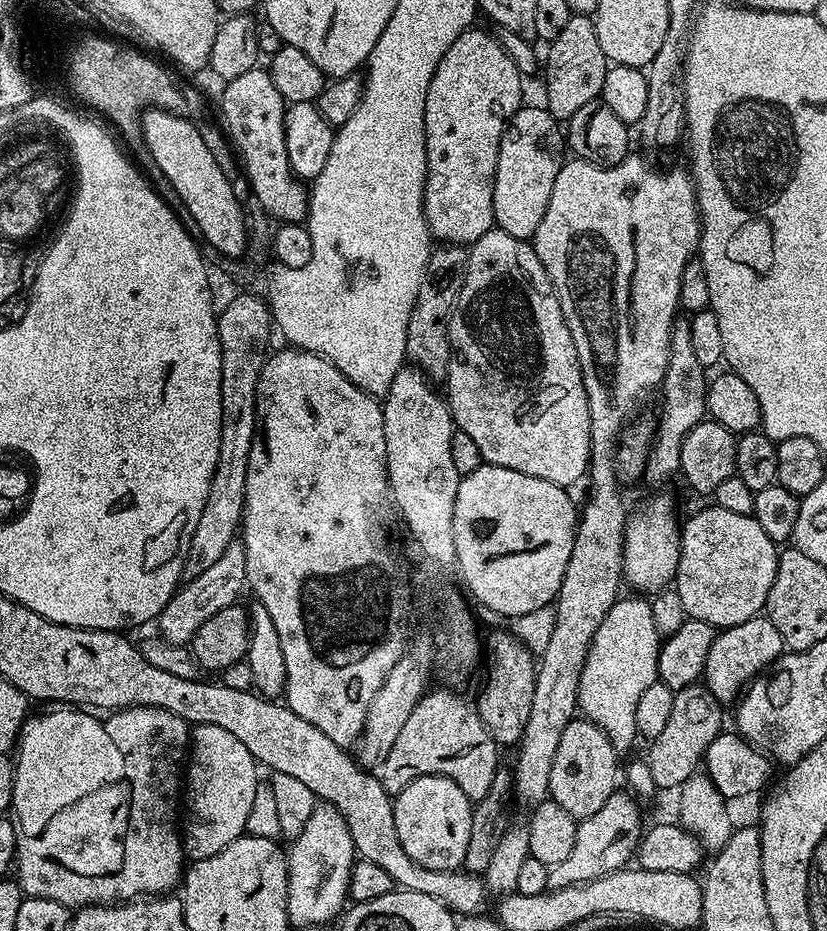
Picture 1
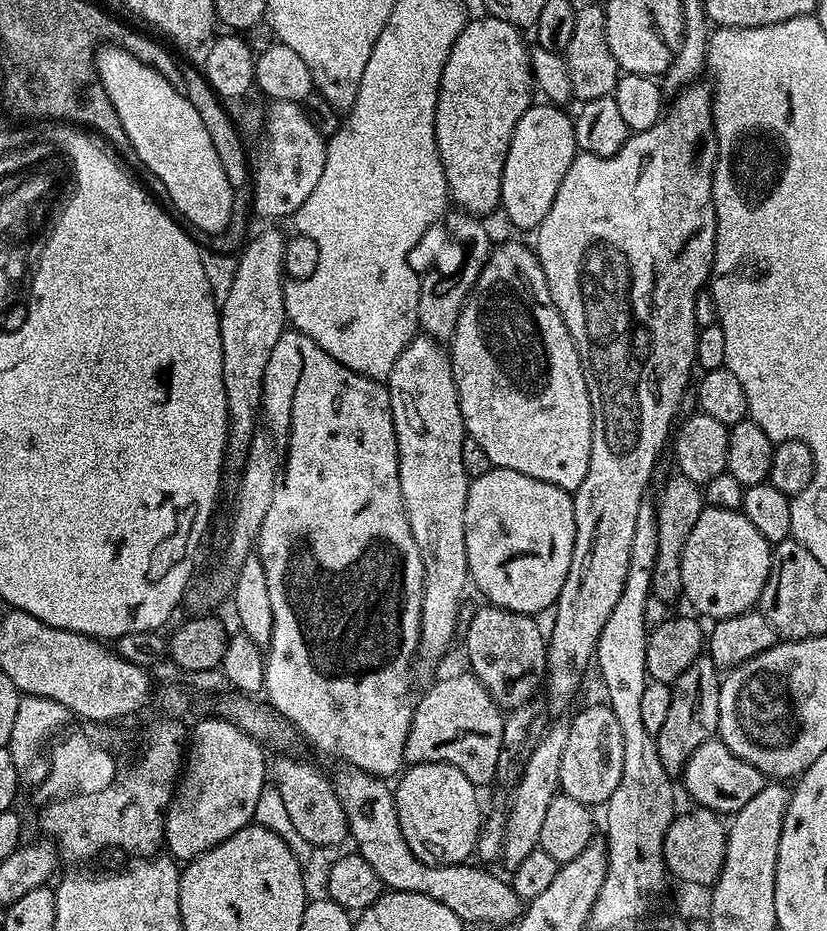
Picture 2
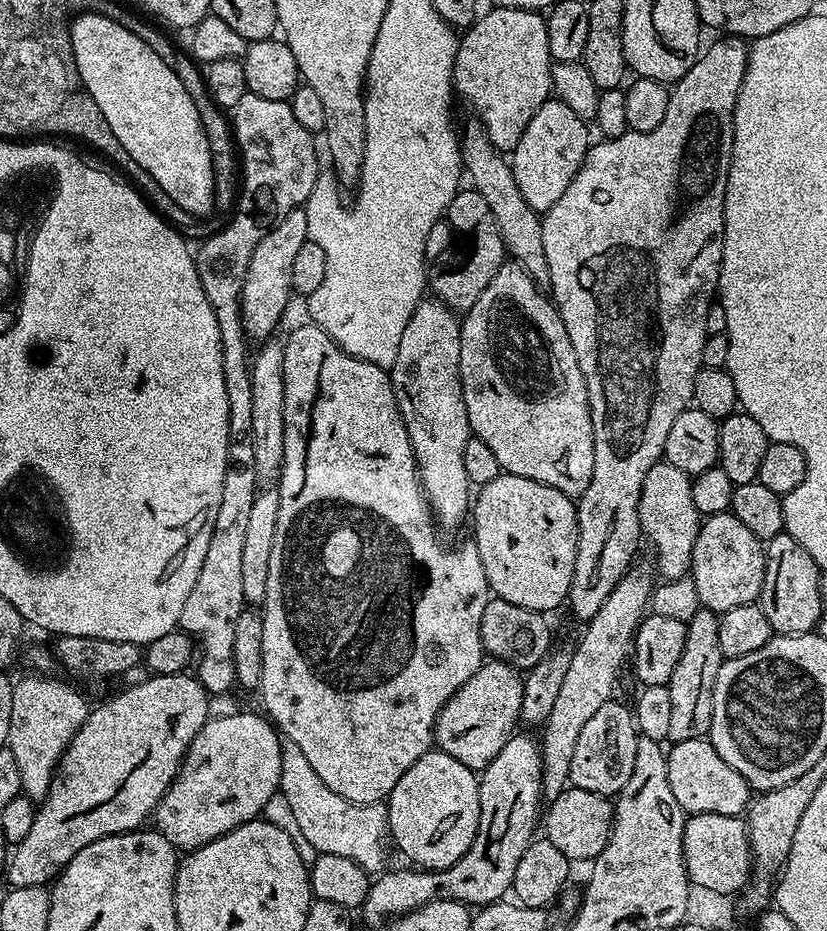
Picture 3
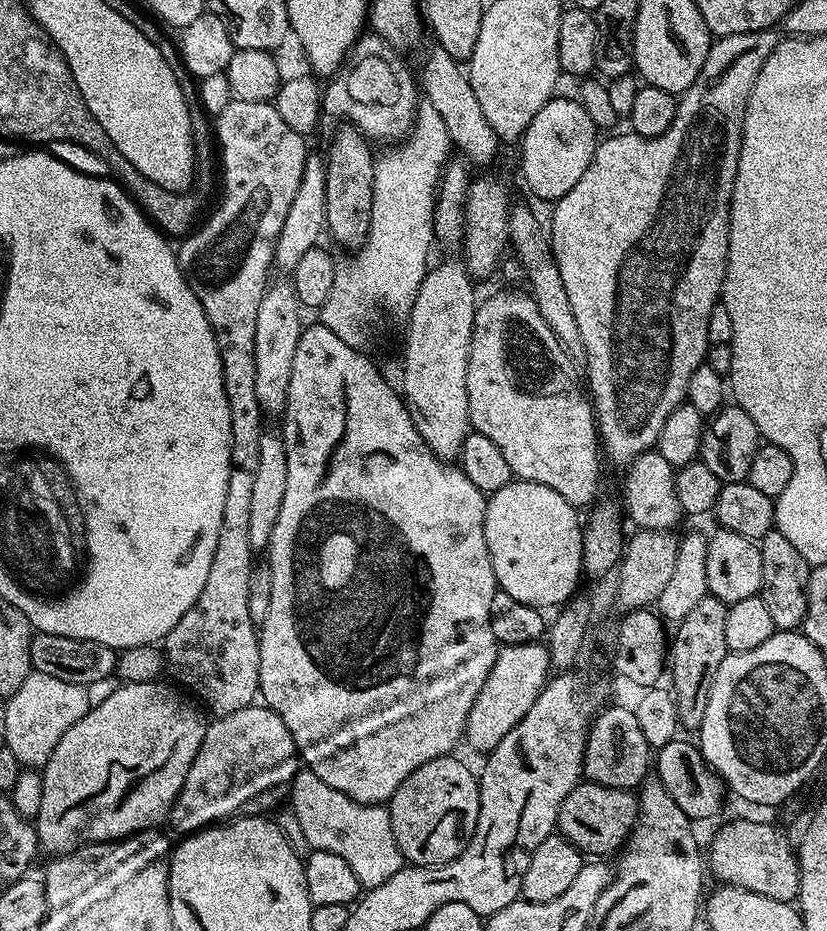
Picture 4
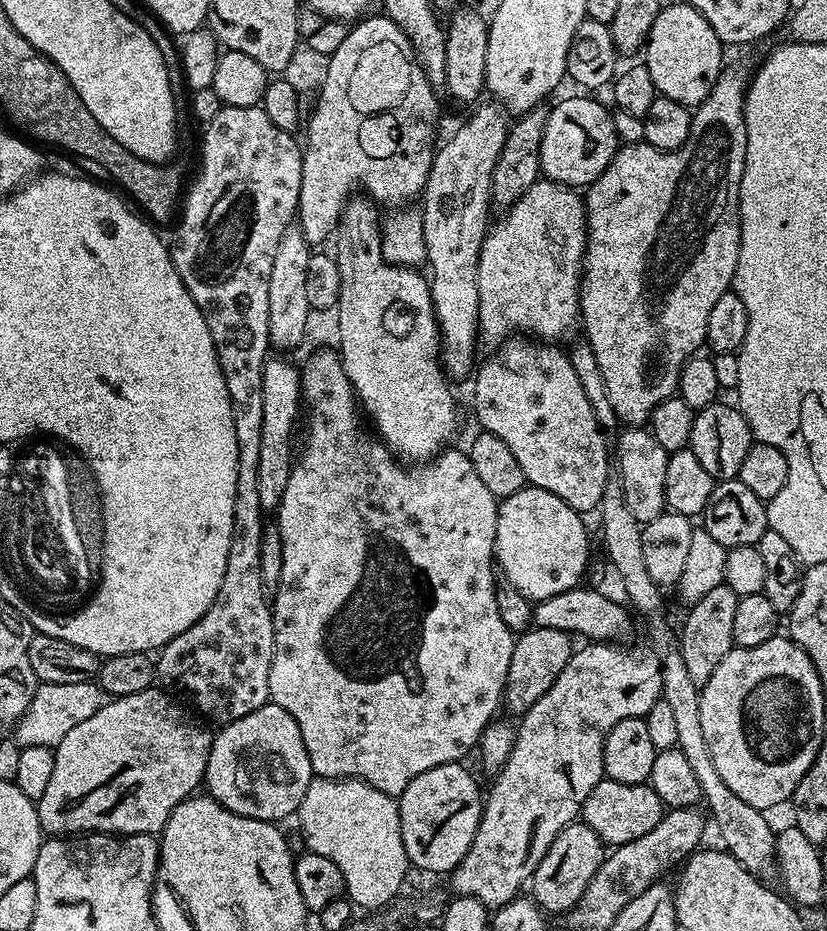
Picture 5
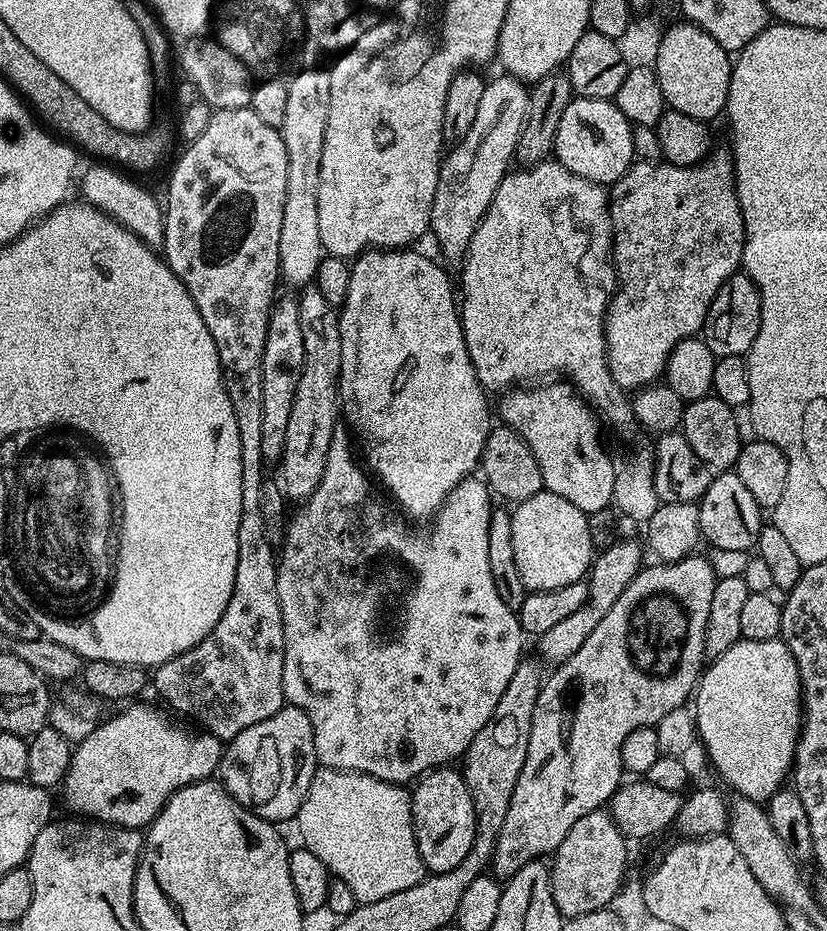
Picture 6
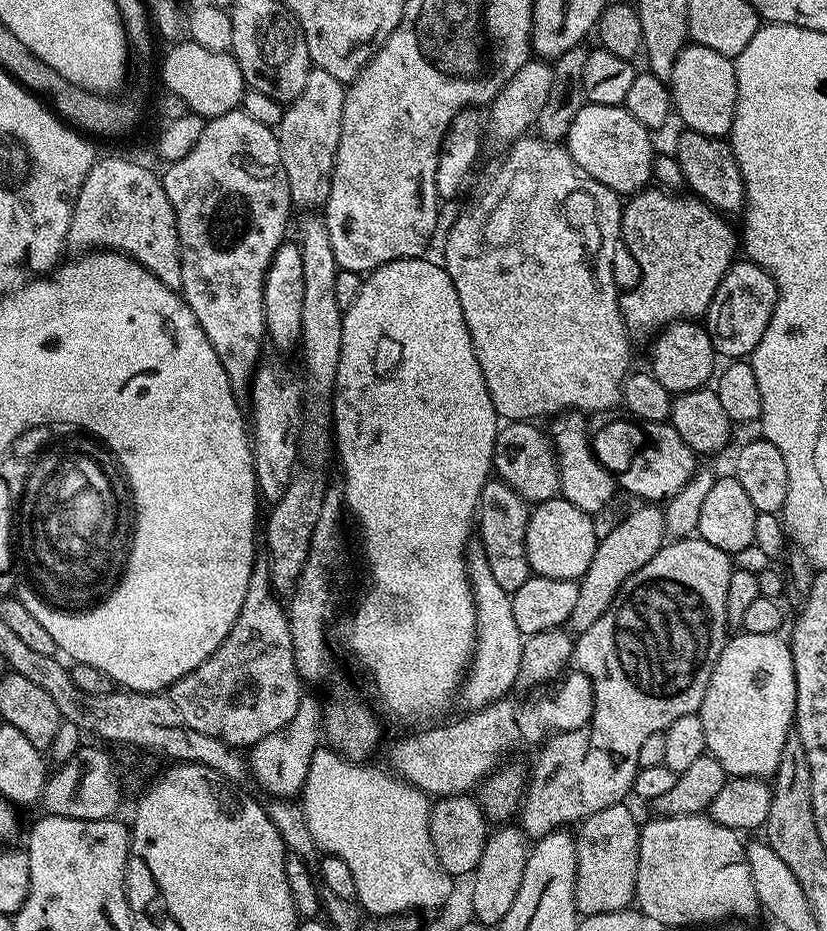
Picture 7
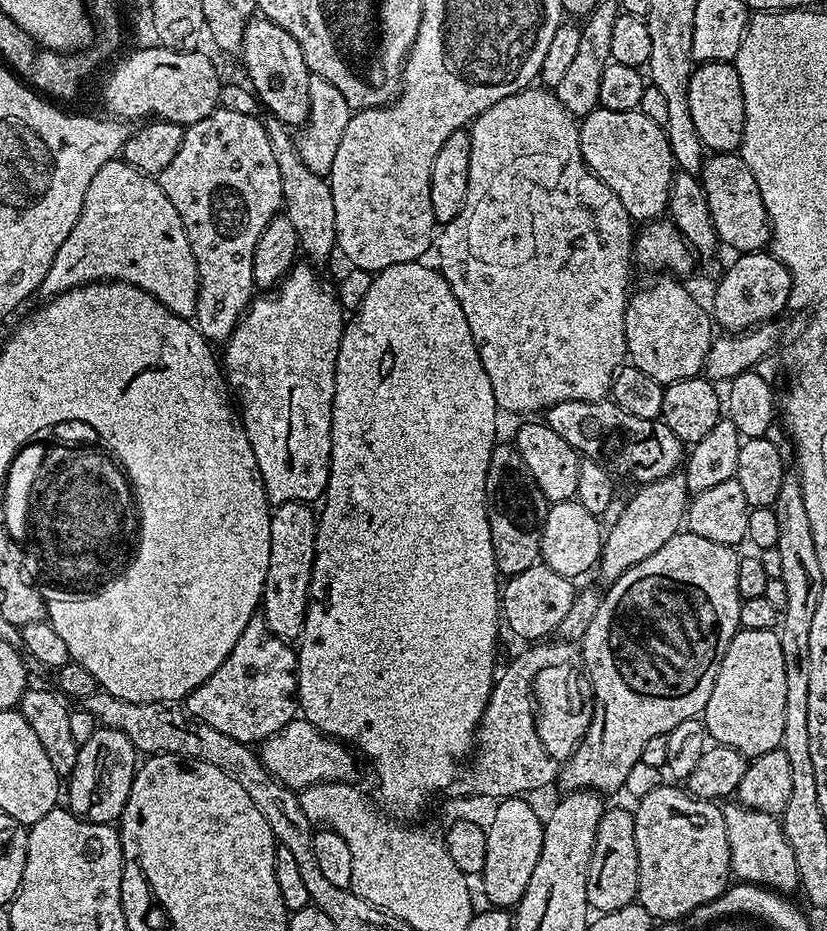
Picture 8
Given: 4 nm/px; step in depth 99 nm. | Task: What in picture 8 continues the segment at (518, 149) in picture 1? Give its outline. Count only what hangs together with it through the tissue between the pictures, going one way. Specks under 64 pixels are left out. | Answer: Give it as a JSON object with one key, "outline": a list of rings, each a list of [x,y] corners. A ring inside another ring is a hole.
{"outline":[[[599,106],[589,116],[583,117],[579,121],[579,125],[582,158],[586,162],[586,166],[601,182],[610,186],[610,190],[614,190],[614,194],[618,194],[618,202],[622,202],[622,206],[626,206],[629,217],[636,222],[651,222],[661,219],[668,211],[670,182],[677,171],[676,159],[672,157],[670,142],[666,138],[662,125],[658,122],[650,122],[650,118],[646,118],[646,114],[642,114],[639,110],[623,112]]]}

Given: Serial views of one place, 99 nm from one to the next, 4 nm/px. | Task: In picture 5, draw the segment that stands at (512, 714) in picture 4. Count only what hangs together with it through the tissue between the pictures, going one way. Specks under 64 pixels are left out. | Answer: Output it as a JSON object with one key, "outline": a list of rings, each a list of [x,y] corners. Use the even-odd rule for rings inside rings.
{"outline":[[[529,627],[516,636],[514,654],[510,658],[510,670],[504,686],[503,703],[515,714],[523,714],[554,686],[558,674],[570,662],[574,651],[573,637],[562,630],[546,630],[545,628]]]}

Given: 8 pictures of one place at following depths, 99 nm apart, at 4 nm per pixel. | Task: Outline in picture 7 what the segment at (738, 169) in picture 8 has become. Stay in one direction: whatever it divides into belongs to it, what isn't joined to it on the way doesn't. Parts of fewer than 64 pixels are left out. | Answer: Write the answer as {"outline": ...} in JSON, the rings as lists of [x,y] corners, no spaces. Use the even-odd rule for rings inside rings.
{"outline":[[[687,130],[681,133],[676,140],[674,155],[678,166],[682,166],[684,183],[690,189],[691,195],[699,196],[721,214],[733,214],[732,212],[736,211],[739,213],[746,204],[744,179],[738,170],[738,162],[732,153],[731,143],[719,136],[707,136]]]}

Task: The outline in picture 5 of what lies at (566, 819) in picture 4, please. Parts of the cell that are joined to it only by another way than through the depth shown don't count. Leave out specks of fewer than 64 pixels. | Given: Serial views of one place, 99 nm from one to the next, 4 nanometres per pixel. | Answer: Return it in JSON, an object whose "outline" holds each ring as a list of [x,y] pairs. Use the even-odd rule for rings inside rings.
{"outline":[[[607,778],[600,780],[598,786],[590,790],[590,798],[586,798],[580,807],[583,824],[590,826],[590,830],[594,830],[594,834],[598,834],[598,838],[608,846],[634,842],[641,838],[642,834],[654,830],[665,813],[666,805],[647,783],[627,784]]]}

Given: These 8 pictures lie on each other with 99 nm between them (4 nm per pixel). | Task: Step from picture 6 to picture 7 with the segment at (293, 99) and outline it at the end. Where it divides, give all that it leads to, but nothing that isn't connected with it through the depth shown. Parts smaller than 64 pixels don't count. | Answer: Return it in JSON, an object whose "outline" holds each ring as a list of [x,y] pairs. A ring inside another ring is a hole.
{"outline":[[[313,67],[302,94],[298,94],[298,98],[285,107],[284,116],[274,129],[280,143],[282,166],[286,170],[292,202],[297,209],[320,210],[330,198],[332,171],[342,134],[345,91],[345,85],[338,78],[326,74],[326,70]]]}

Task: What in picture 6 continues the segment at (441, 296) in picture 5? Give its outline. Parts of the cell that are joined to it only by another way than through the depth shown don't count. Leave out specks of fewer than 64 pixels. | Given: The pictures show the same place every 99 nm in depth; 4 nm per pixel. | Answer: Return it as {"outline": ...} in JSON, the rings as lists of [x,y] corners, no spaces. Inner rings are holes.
{"outline":[[[499,74],[493,80],[489,79],[485,83],[482,90],[482,98],[478,105],[478,114],[474,118],[474,126],[470,126],[470,130],[466,132],[463,139],[461,139],[453,148],[452,153],[449,151],[447,155],[443,157],[440,173],[438,174],[438,190],[434,190],[434,206],[432,207],[432,226],[430,229],[431,239],[436,239],[436,244],[440,247],[440,252],[448,260],[456,260],[456,262],[463,261],[464,256],[468,252],[470,246],[470,238],[474,238],[474,230],[478,230],[478,226],[482,222],[482,218],[486,214],[486,210],[490,206],[490,202],[494,198],[494,194],[498,194],[498,186],[504,181],[505,176],[508,175],[510,169],[514,164],[514,157],[516,155],[516,147],[518,146],[518,138],[522,134],[524,129],[524,123],[528,121],[528,105],[530,103],[530,88],[523,80],[518,80],[514,76],[507,74]]]}

